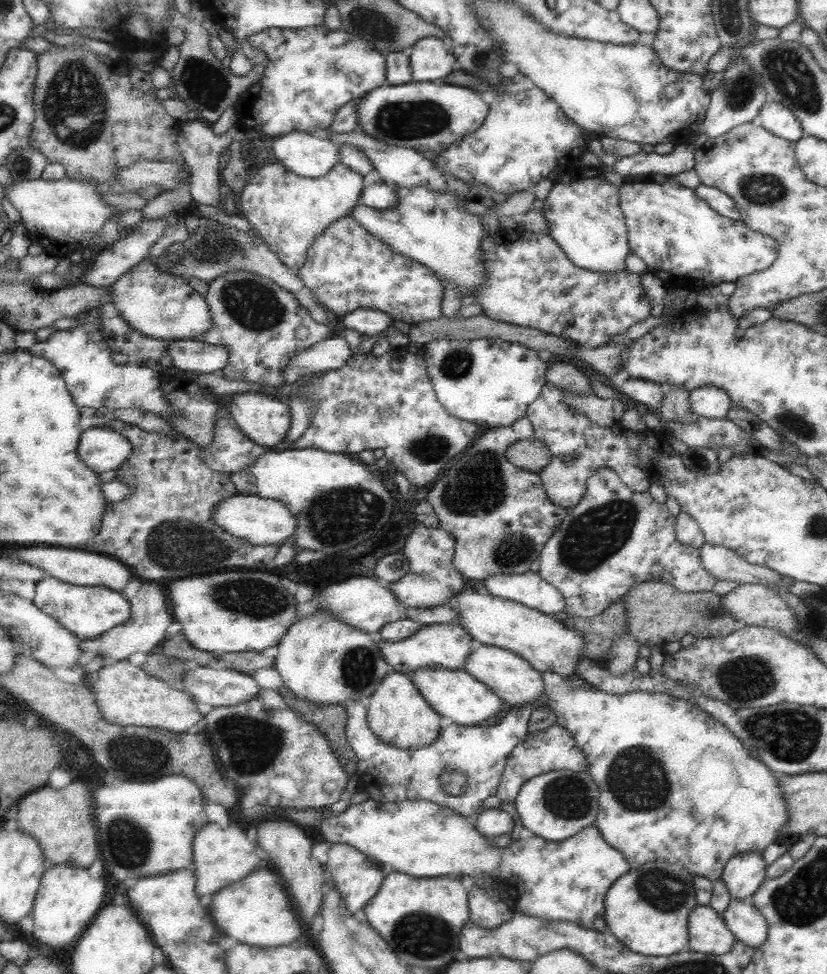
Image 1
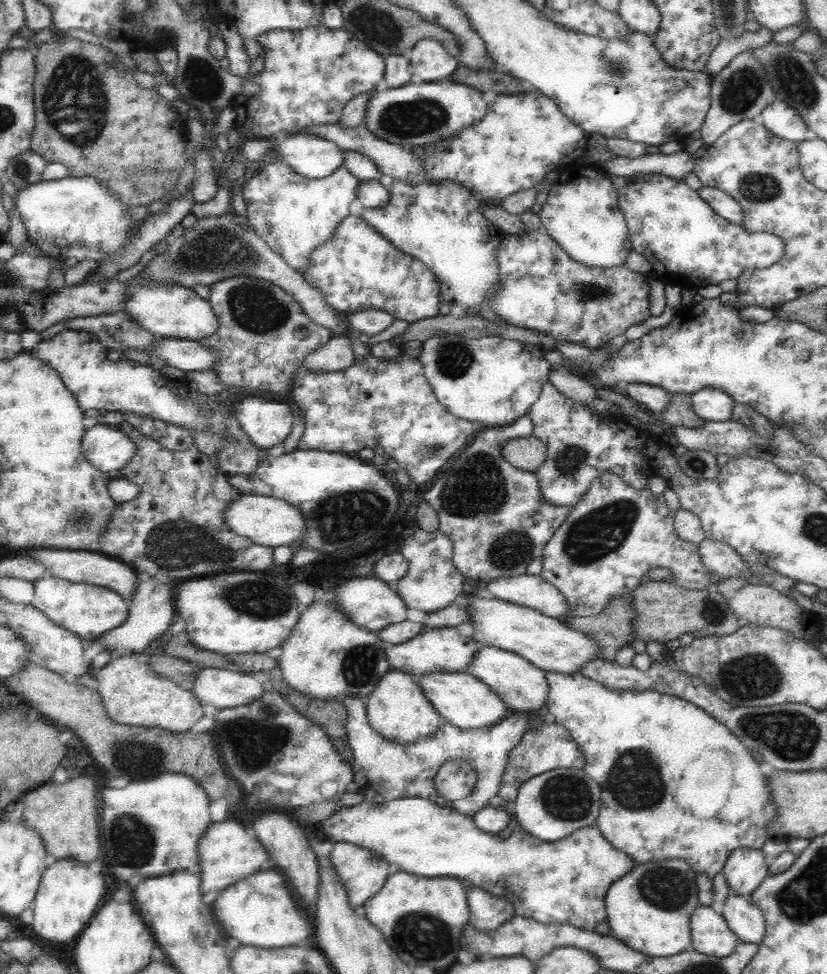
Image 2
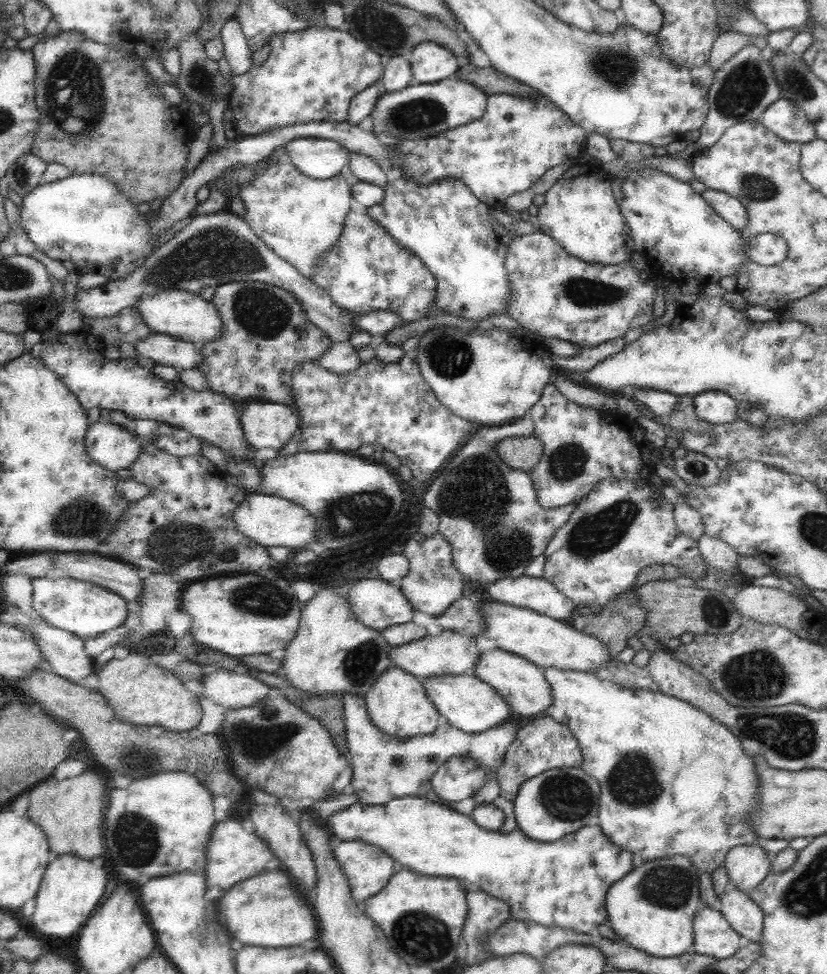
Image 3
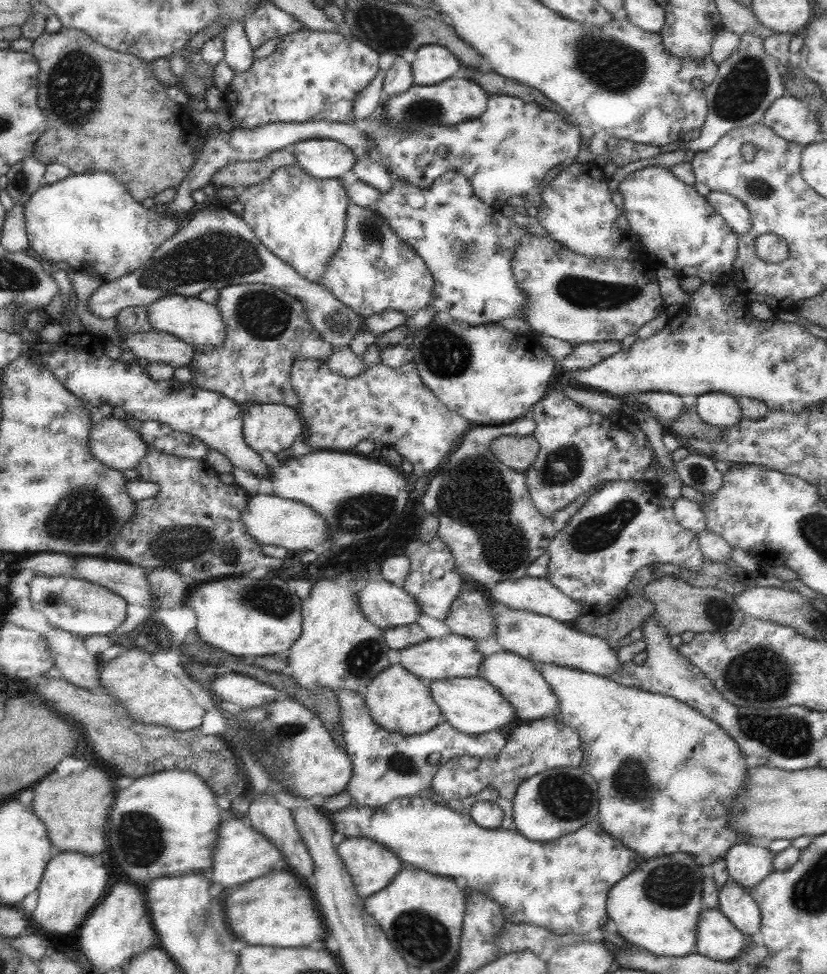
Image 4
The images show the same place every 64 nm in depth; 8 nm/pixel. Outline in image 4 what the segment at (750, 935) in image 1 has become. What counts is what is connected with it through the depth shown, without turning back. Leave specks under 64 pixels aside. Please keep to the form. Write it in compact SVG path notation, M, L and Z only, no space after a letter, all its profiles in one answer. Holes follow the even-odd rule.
M727 878L725 886L719 888L719 906L717 910L725 914L737 930L745 936L753 936L759 932L761 926L761 912L759 904L749 896L745 886L737 886L733 880Z

